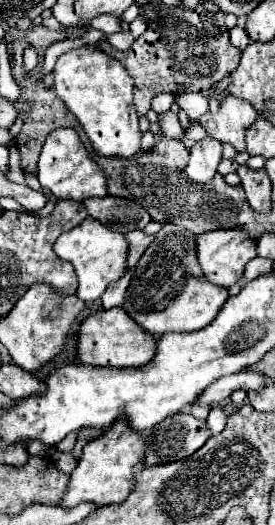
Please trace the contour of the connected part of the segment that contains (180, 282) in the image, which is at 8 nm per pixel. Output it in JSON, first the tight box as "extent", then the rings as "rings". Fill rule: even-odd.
{"extent":[124,223,230,335],"rings":[[[166,223],[134,267],[124,309],[148,333],[164,335],[168,331],[204,329],[214,321],[228,297],[230,293],[226,287],[206,281],[196,259],[196,235]]]}

